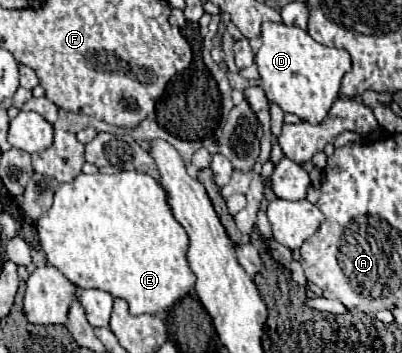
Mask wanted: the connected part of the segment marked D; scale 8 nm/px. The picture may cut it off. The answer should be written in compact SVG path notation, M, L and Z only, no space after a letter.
M265 23L261 27L261 41L263 45L255 55L255 65L267 99L303 121L321 123L339 97L343 75L351 69L349 53L345 49L321 45L307 31L285 23Z

